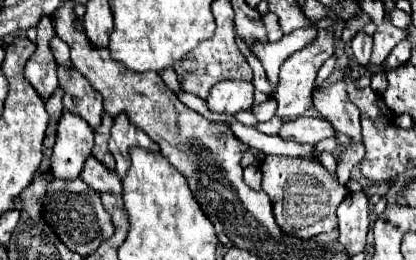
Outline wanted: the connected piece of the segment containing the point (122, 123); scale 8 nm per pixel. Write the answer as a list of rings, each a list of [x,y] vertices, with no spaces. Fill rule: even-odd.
[[[127,115],[115,117],[115,123],[113,123],[113,129],[111,129],[111,139],[109,139],[109,151],[113,153],[113,157],[117,161],[115,173],[119,175],[119,179],[125,179],[125,175],[131,167],[129,151],[133,147],[143,147],[143,149],[153,151],[153,153],[159,151],[157,143],[153,143],[145,131],[131,125]]]

